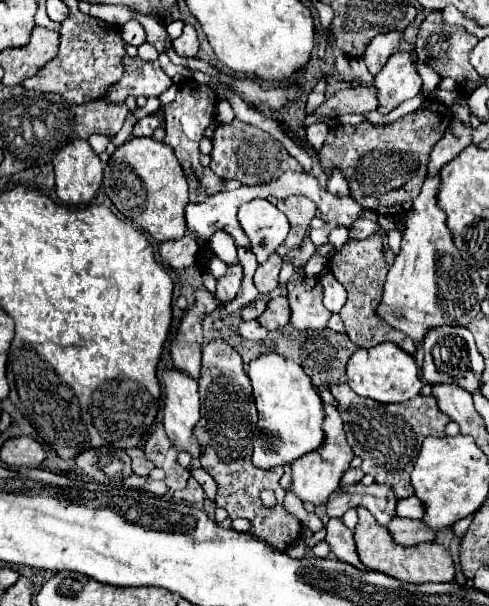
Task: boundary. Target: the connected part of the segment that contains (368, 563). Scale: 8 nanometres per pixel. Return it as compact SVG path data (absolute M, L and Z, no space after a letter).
M363 507L357 509L359 511L359 523L355 527L355 543L357 543L357 553L361 563L367 569L377 569L383 571L399 581L407 581L407 583L447 583L453 581L455 577L455 567L453 567L453 557L449 555L449 551L439 545L439 543L421 543L415 547L403 547L399 543L393 541L393 537L387 533L385 527L381 527L375 517L371 517L371 513Z

